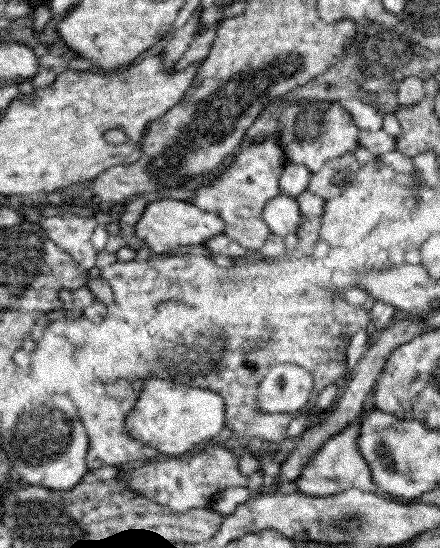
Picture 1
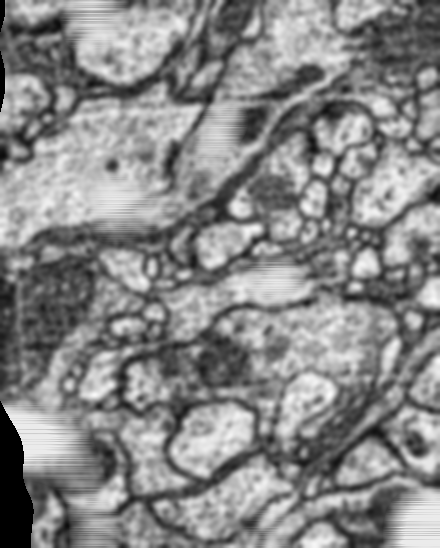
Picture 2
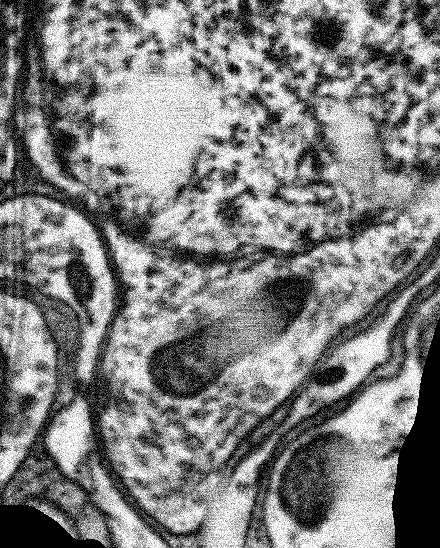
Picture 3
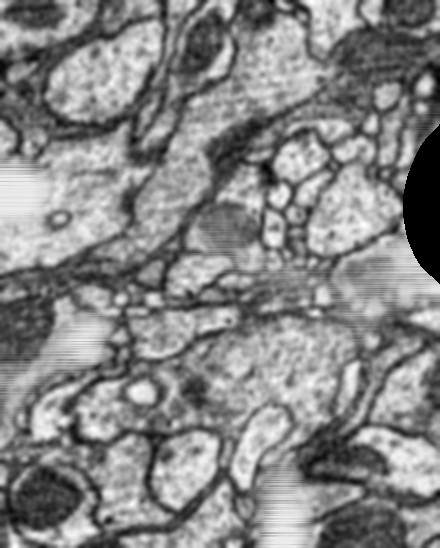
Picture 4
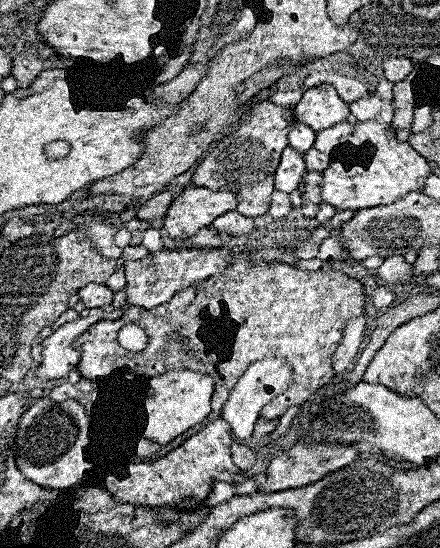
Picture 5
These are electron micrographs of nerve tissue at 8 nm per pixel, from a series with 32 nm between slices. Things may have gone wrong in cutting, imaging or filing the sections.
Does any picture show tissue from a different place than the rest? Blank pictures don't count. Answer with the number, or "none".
3

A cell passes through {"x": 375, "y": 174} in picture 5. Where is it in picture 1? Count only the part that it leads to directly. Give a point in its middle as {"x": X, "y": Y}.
{"x": 378, "y": 194}

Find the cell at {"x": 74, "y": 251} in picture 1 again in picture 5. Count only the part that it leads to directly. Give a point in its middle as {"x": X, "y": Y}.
{"x": 100, "y": 232}

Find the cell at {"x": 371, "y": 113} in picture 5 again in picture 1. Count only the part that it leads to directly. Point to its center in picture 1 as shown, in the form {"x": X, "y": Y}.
{"x": 378, "y": 142}

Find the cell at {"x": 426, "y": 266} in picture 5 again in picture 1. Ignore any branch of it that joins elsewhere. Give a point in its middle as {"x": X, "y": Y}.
{"x": 439, "y": 251}

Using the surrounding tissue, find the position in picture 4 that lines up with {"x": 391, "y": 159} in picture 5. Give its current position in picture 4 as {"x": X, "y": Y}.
{"x": 368, "y": 202}

